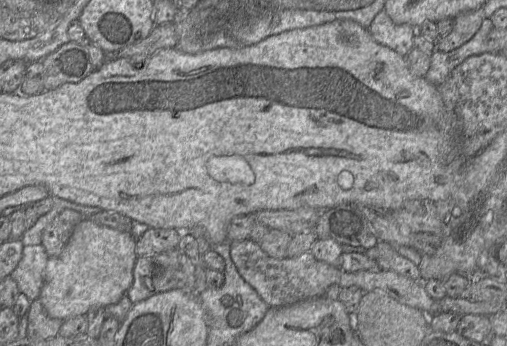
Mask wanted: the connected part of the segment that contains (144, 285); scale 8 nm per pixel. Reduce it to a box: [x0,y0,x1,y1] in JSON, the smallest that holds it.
[126,247,197,304]

